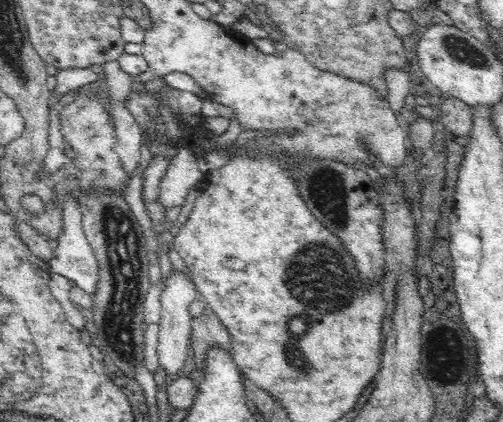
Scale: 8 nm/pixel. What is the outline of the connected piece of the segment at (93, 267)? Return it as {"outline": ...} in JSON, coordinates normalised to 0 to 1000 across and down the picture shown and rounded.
{"outline":[[[133,455],[123,498],[127,500],[125,533],[129,533],[129,545],[121,555],[117,581],[105,592],[109,611],[93,621],[99,630],[99,647],[133,659],[173,697],[185,699],[199,668],[199,630],[193,621],[193,609],[187,604],[185,585],[181,585],[181,576],[177,576],[177,566],[173,566],[169,547],[165,547],[161,476],[155,476],[153,467],[145,464],[141,455]]]}

